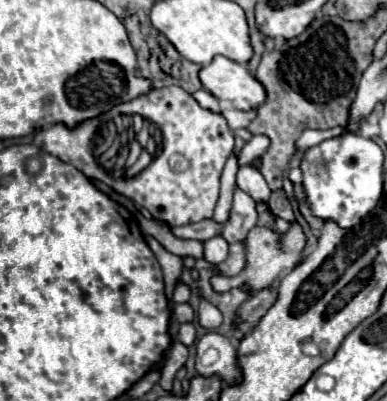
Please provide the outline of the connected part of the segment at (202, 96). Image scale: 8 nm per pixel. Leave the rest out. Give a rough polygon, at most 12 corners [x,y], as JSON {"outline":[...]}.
{"outline":[[200,89],[194,99],[200,107],[222,113],[220,103],[212,93]]}

